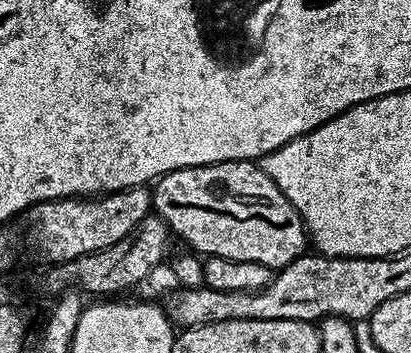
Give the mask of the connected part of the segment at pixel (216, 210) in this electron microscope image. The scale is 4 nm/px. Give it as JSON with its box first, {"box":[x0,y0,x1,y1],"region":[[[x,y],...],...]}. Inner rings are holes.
{"box":[151,160,309,270],"region":[[[226,160],[220,164],[202,164],[196,168],[167,172],[154,181],[151,202],[154,215],[162,218],[172,233],[188,244],[184,244],[188,249],[204,257],[220,256],[233,258],[237,262],[261,262],[261,266],[278,270],[289,266],[289,262],[304,255],[309,248],[307,227],[297,209],[263,173],[262,167],[250,160]]]}

